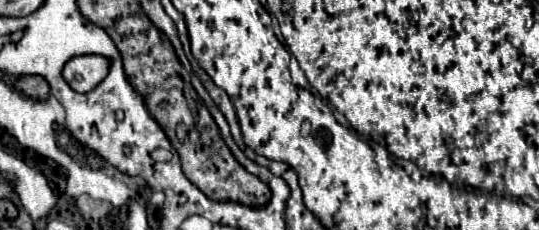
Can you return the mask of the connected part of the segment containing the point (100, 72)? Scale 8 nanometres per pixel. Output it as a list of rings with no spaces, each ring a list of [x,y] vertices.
[[[75,56],[65,64],[63,78],[75,92],[89,92],[109,74],[109,66],[105,56]]]

